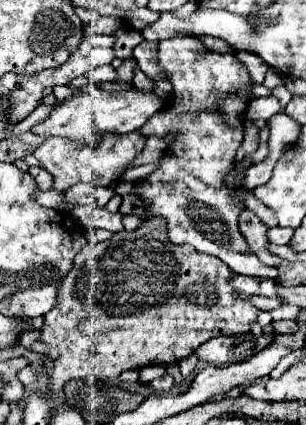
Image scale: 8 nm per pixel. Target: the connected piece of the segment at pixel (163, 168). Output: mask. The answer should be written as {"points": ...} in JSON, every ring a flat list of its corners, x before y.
{"points":[[198,36,190,38,174,38,158,44,158,66,166,74,172,84,172,98,160,114,154,114,138,132,142,136,158,136,166,138,166,132,174,132,174,140,168,150,160,156,158,166,152,174,138,180,134,184,134,192,138,198,148,202,148,218,164,218,168,228,168,240,174,244,190,244,204,254,218,256,222,262,230,266,232,272,246,276,268,276,276,278,276,270,262,264,246,246,244,238,240,238,238,230,238,212,244,208,238,200,232,198,232,188,224,184,224,176,232,170,234,156,244,138,244,116,248,112,254,96,250,88,254,86,246,66,232,54,218,54,204,48,204,42]]}

